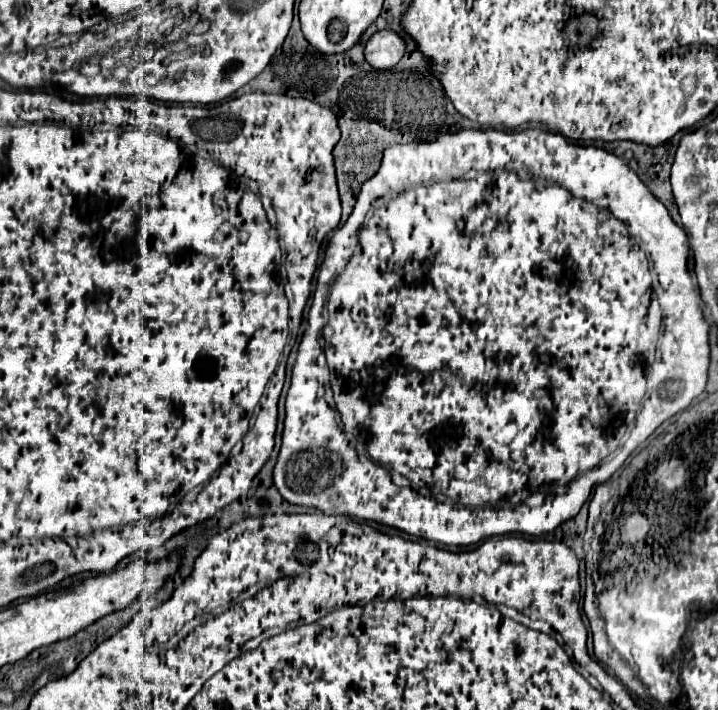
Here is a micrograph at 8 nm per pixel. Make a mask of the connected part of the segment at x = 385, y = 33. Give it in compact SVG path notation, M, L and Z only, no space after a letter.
M381 30L365 44L365 60L375 70L391 70L405 54L405 42L391 30Z

